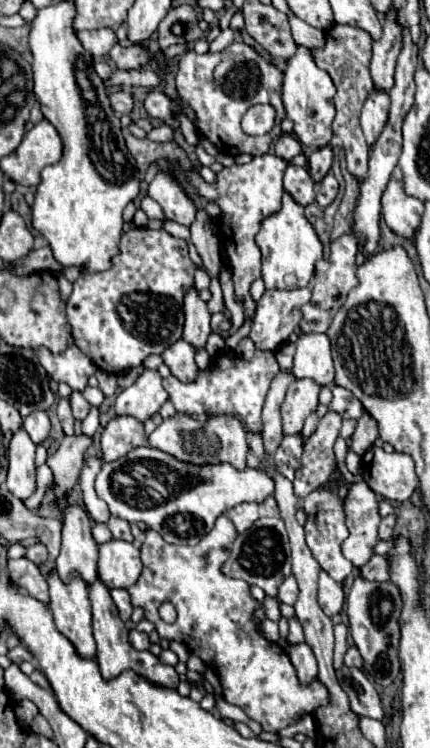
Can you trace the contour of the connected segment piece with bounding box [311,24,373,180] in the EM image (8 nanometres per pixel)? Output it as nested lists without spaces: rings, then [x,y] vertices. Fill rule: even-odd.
[[[335,24],[325,34],[325,46],[311,50],[315,64],[321,70],[327,70],[331,80],[335,82],[337,94],[335,94],[335,108],[337,116],[333,120],[333,134],[343,140],[343,148],[347,154],[347,168],[349,172],[361,180],[367,172],[367,156],[369,146],[363,138],[363,130],[359,126],[359,112],[367,98],[367,94],[373,90],[371,74],[369,74],[369,62],[371,62],[371,36],[365,30],[359,30],[355,26],[343,26]]]

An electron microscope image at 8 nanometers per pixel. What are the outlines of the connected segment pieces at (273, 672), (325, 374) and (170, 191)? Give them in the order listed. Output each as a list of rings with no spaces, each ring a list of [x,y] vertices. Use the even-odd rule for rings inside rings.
[[[225,514],[219,516],[213,530],[207,536],[203,536],[201,542],[195,546],[175,546],[175,544],[165,542],[157,532],[147,530],[145,542],[141,546],[143,572],[141,572],[139,580],[133,586],[129,586],[131,604],[145,610],[145,618],[155,626],[155,630],[159,632],[161,638],[165,638],[169,642],[179,640],[179,642],[187,644],[189,650],[195,652],[209,668],[215,668],[215,672],[221,680],[223,698],[229,704],[239,706],[249,718],[257,720],[265,732],[277,732],[277,730],[293,724],[301,714],[311,714],[317,706],[325,704],[329,696],[327,696],[325,686],[317,680],[311,686],[299,684],[299,680],[295,676],[295,668],[293,668],[289,656],[283,652],[283,648],[261,636],[259,624],[253,620],[253,612],[259,606],[259,602],[255,602],[249,596],[249,584],[239,578],[227,578],[221,572],[223,562],[231,554],[231,544],[235,538],[237,538],[235,526]],[[165,600],[173,602],[173,606],[177,610],[177,620],[173,624],[165,624],[159,618],[159,606]]]
[[[303,334],[297,340],[297,352],[293,362],[293,376],[311,378],[321,386],[333,382],[333,358],[327,334]]]
[[[159,172],[155,176],[155,180],[149,184],[149,196],[159,202],[167,220],[183,226],[191,226],[191,222],[195,220],[195,204],[185,196],[181,186],[169,174]]]

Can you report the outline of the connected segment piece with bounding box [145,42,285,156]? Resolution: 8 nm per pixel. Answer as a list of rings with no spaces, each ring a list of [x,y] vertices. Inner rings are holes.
[[[233,42],[231,46],[225,48],[225,52],[215,52],[215,54],[207,52],[203,56],[199,56],[193,50],[187,50],[181,56],[179,68],[177,68],[179,98],[169,98],[163,90],[153,88],[145,98],[145,110],[151,118],[163,120],[171,128],[179,128],[177,116],[183,114],[183,106],[189,106],[195,112],[195,126],[197,126],[199,136],[203,136],[211,144],[215,144],[215,148],[219,152],[229,154],[229,156],[237,156],[241,152],[261,156],[269,150],[271,140],[279,134],[279,124],[285,116],[281,90],[283,90],[283,74],[273,64],[265,62],[251,46],[247,46],[243,42]],[[225,56],[231,56],[231,70],[225,70],[227,64],[221,66]],[[215,68],[219,68],[219,72],[225,70],[221,82],[215,82],[215,78],[213,78]],[[253,104],[271,104],[275,108],[277,118],[275,118],[273,132],[269,132],[265,136],[249,136],[241,130],[241,118],[247,112],[247,108],[251,108]]]

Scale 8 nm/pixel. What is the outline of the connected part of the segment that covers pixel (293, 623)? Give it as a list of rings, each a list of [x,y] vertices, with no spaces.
[[[293,616],[289,618],[289,636],[287,636],[289,644],[299,644],[299,642],[305,642],[303,638],[303,626],[299,626],[299,620]]]

